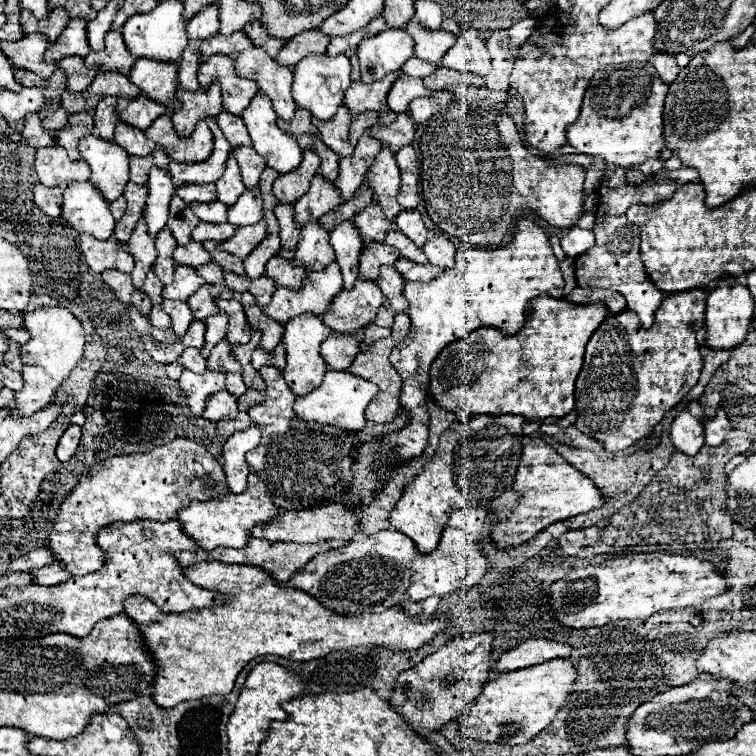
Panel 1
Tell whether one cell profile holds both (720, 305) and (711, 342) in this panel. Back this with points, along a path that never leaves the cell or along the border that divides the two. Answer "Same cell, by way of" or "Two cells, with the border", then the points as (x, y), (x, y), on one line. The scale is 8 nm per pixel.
Same cell, by way of (726, 310)

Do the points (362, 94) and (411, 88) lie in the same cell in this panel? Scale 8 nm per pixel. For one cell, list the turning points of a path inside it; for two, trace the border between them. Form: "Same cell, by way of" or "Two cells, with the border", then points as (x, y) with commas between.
Two cells, with the border (389, 110), (387, 106), (387, 94), (388, 91), (390, 91), (390, 89), (392, 88), (394, 81), (396, 81), (396, 79), (401, 74)

